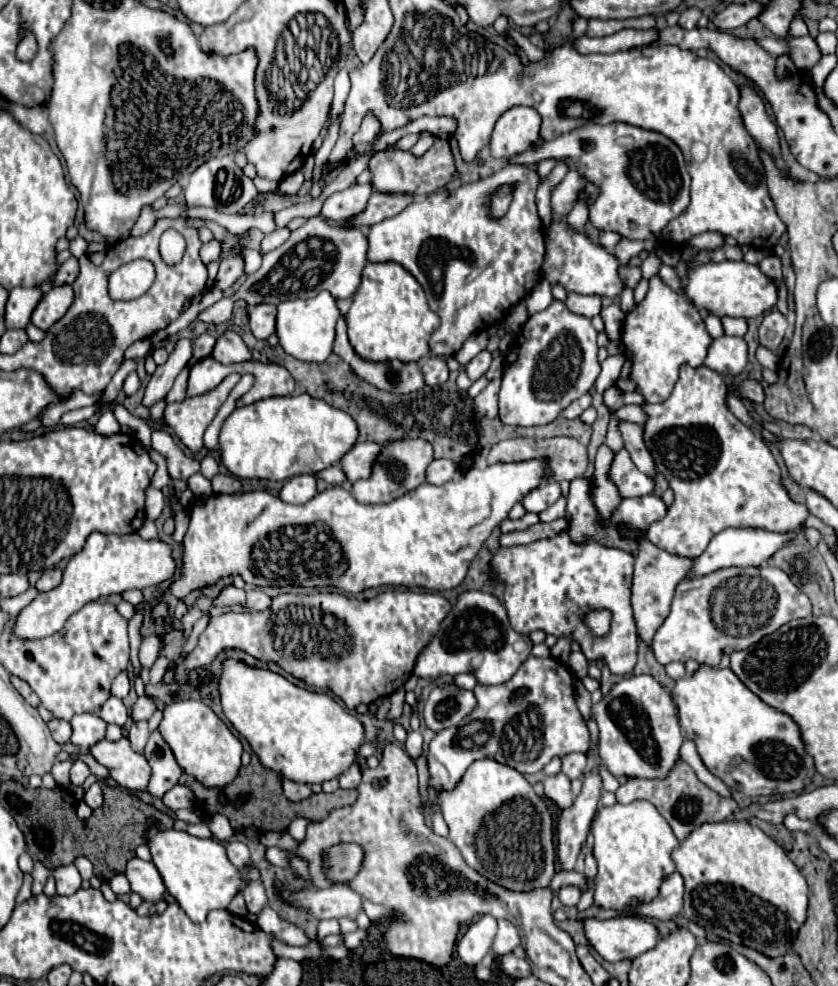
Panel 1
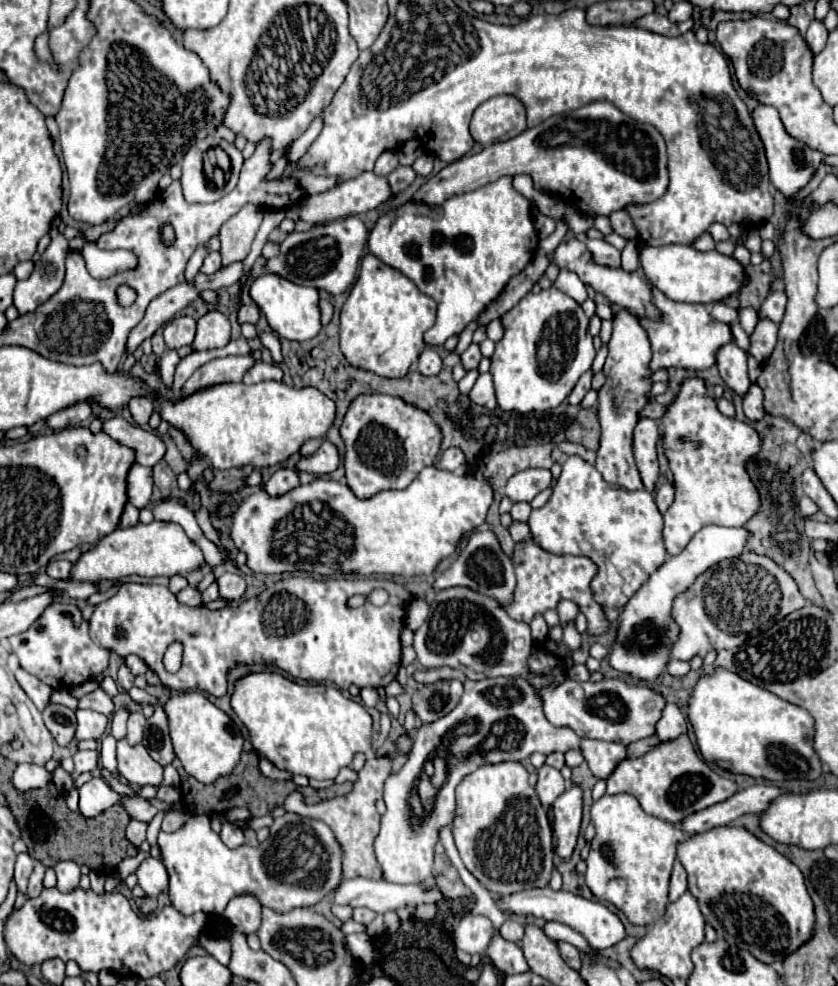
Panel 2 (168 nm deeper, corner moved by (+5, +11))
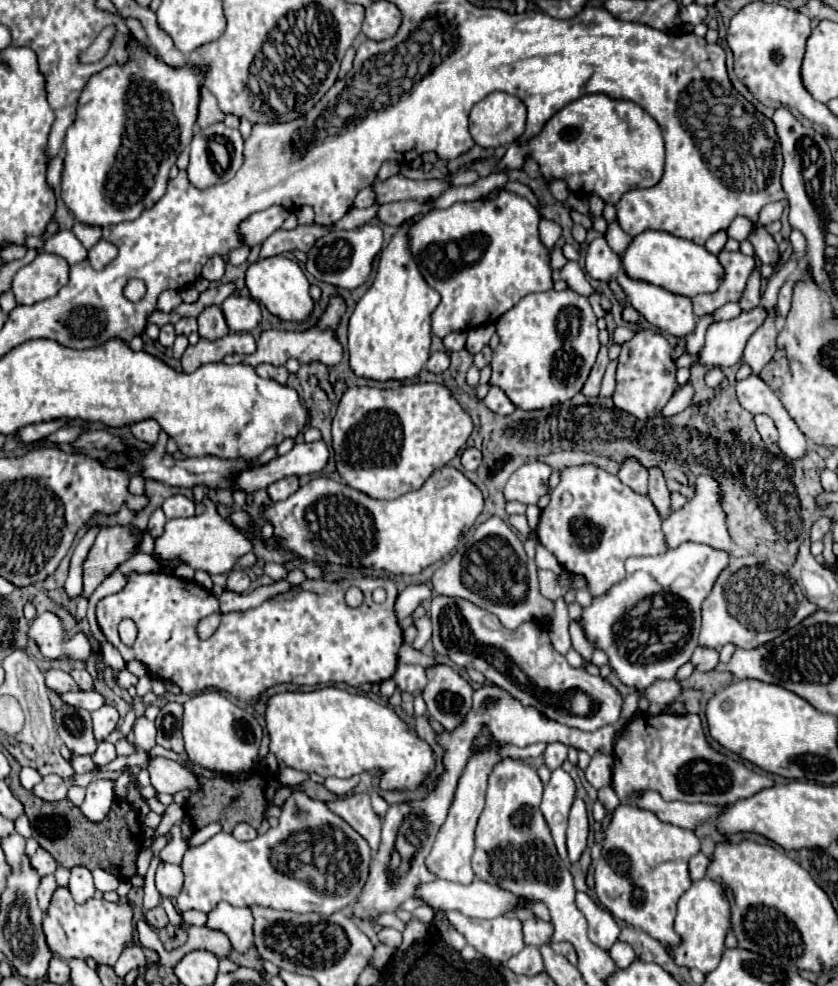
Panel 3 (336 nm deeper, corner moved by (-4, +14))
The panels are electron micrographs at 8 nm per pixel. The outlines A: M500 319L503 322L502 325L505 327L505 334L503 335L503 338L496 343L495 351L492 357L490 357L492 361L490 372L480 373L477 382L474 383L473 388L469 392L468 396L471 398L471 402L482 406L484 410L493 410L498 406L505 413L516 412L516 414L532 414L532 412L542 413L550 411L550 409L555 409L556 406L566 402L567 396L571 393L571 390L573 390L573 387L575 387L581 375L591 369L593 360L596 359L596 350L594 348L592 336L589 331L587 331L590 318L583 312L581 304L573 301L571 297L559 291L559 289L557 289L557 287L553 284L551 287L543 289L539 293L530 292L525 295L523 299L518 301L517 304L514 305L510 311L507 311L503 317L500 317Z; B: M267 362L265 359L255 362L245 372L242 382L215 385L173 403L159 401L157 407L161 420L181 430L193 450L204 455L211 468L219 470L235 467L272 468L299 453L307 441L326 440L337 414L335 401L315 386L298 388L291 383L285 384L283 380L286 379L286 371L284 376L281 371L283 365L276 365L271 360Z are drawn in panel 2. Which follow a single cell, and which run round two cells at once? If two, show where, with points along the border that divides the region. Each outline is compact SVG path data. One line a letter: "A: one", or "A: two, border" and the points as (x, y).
A: two, border (490, 371), (494, 385), (495, 400), (498, 405)
B: two, border (282, 381), (267, 379), (248, 384), (241, 382)

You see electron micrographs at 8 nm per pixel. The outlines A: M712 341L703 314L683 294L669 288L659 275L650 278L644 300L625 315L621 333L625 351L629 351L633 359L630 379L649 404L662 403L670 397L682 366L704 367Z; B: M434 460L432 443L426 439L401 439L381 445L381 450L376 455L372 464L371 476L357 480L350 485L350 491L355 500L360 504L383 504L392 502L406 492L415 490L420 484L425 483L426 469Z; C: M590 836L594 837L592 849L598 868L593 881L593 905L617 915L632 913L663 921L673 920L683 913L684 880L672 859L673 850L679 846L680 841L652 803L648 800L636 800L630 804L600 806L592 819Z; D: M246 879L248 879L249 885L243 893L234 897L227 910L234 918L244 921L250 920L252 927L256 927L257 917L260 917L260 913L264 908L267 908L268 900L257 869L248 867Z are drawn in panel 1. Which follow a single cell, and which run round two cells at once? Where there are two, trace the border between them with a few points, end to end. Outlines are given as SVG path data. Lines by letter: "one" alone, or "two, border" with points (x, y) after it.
A: one
B: one
C: two, border (676, 871), (660, 885), (655, 897), (649, 902), (638, 903), (632, 909), (632, 912)
D: two, border (242, 893), (246, 911), (242, 918)

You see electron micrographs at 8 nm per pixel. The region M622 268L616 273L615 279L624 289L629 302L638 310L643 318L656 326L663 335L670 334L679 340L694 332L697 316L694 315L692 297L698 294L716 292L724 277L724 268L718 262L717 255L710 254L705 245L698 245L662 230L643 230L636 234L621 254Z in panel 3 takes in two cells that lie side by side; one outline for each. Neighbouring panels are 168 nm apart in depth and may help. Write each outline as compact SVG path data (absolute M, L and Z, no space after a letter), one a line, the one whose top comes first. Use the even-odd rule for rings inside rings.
M643 230L636 234L621 254L623 271L632 280L660 286L673 294L692 299L698 294L716 292L724 277L724 268L717 255L710 254L705 245L698 245L662 230Z
M623 271L616 273L615 279L620 284L620 287L624 289L632 306L638 310L648 323L656 326L663 335L670 334L679 340L683 340L686 336L690 336L694 332L698 317L694 315L690 298L681 296L680 294L673 294L672 292L668 292L668 290L664 290L664 288L660 288L660 286L648 284L648 282L632 280Z

